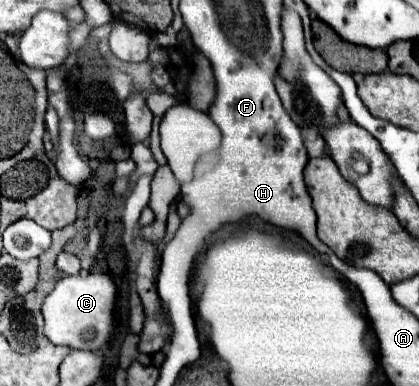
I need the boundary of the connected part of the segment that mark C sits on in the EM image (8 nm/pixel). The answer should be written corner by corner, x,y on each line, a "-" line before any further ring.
104,272
64,276
56,282
56,288
46,296
42,304
42,314
46,320
44,336
54,344
64,344
76,350
100,350
114,328
114,300
116,286
112,278

